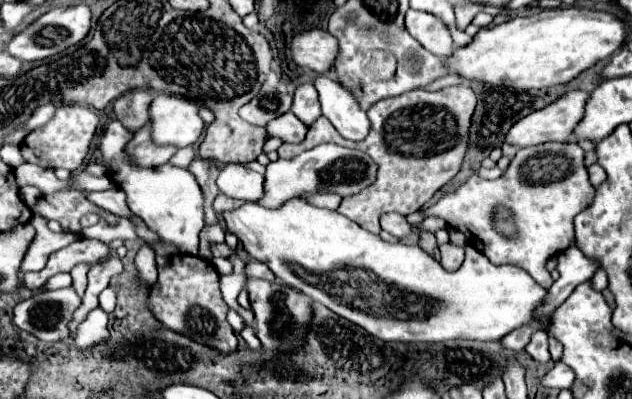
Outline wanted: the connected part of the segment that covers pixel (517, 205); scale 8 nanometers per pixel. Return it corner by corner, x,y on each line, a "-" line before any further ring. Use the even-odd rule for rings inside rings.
546,142
542,146
522,148
496,180
484,180
474,174
456,192
442,196
430,208
420,210
424,216
438,216
448,226
466,234
468,244
480,250
492,264
516,264
522,266
545,289
554,280
546,270
546,260
560,254
574,240
574,216
582,212
594,198
594,188
588,182
584,166
584,150
570,142
-
504,206
512,214
516,226
514,236
504,236
496,230
494,212

